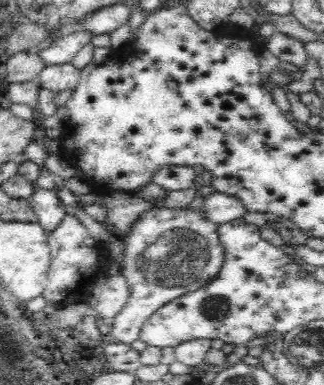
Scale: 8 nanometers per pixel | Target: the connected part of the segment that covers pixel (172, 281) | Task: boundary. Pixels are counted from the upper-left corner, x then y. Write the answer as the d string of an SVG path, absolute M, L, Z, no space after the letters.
M152 209L140 216L139 220L132 224L131 230L121 237L125 245L125 254L122 258L122 276L126 279L130 289L129 298L125 306L111 320L111 336L117 342L131 344L140 338L140 332L144 322L156 310L164 304L179 298L183 294L200 290L212 282L221 271L224 261L224 248L218 239L218 227L207 220L200 209Z

